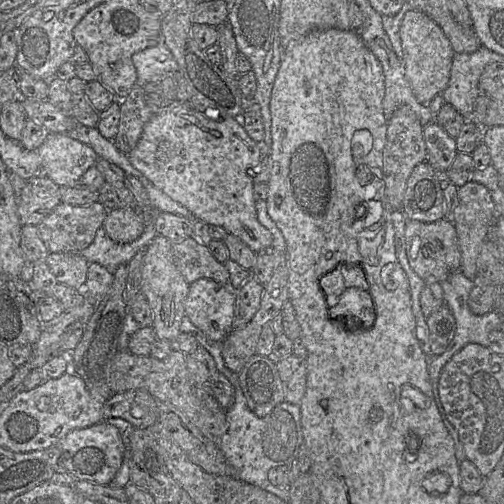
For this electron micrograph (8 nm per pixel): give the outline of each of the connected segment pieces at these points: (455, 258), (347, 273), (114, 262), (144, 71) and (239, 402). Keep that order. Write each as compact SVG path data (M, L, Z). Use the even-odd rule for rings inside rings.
M446 218L430 223L407 219L405 250L411 268L425 283L441 283L452 272L460 270L460 251L456 230L453 223Z
M344 263L323 275L319 284L327 304L330 308L334 308L340 303L340 296L349 290L349 288L357 288L368 292L368 282L365 273L360 265L356 263Z
M145 211L137 212L143 217L145 224L144 232L139 238L129 243L118 243L111 239L101 226L94 241L79 253L89 263L98 263L113 273L119 265L127 264L140 250L146 249L157 235L151 214L146 214Z
M159 38L156 46L133 54L132 62L137 72L136 84L141 87L154 75L179 69L177 62L166 46L163 38Z
M225 364L222 373L235 389L234 402L227 410L227 431L219 442L220 450L233 469L233 477L266 490L288 503L289 487L273 485L268 478L268 472L273 467L290 465L299 455L300 447L304 443L300 405L284 400L265 417L258 417L248 407L240 387L239 374L229 370Z

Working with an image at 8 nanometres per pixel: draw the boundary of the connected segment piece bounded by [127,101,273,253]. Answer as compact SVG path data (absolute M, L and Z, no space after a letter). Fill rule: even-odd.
M187 101L173 109L154 114L145 124L135 148L127 154L129 162L156 188L186 207L196 219L209 225L221 226L240 238L255 253L270 250L273 237L257 218L253 195L255 168L262 159L261 149L245 131L240 118L213 120L205 115L207 107Z

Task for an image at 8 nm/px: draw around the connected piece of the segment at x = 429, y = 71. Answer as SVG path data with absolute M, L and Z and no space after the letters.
M408 10L400 24L403 55L400 58L405 76L419 103L427 103L448 86L454 50L442 29L419 10Z

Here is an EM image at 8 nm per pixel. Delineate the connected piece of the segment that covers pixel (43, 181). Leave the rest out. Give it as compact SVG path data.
M47 177L24 180L17 202L21 225L39 225L61 202L60 186L53 180Z

